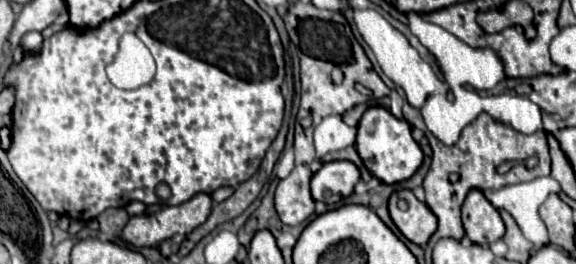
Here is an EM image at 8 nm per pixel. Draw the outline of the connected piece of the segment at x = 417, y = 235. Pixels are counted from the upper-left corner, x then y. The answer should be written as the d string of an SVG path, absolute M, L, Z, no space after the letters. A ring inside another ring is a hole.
M398 190L390 196L390 216L392 216L394 224L398 226L398 230L418 246L426 246L426 242L430 240L430 236L436 230L436 216L424 202L420 202L412 194L412 190ZM398 198L408 200L410 208L406 212L402 212L396 206Z

